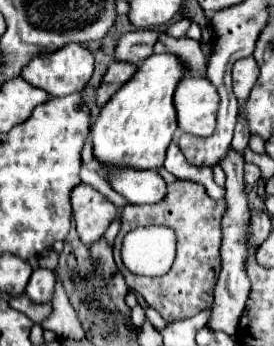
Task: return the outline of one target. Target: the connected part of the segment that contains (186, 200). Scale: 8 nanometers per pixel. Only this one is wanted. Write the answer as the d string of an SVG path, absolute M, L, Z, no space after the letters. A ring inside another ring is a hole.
M174 181L168 185L168 195L164 197L164 203L156 205L126 205L120 211L122 217L122 229L114 241L114 259L120 267L122 275L126 277L126 283L132 291L144 297L148 305L152 305L166 321L180 319L180 317L193 317L199 312L208 309L213 303L213 289L217 282L218 271L222 269L220 259L220 247L222 247L222 217L226 213L226 201L214 201L206 195L204 187L198 183L188 181ZM146 225L166 225L176 231L178 237L178 253L176 261L164 277L142 277L130 273L122 259L120 259L120 245L126 233L130 233L136 227Z

